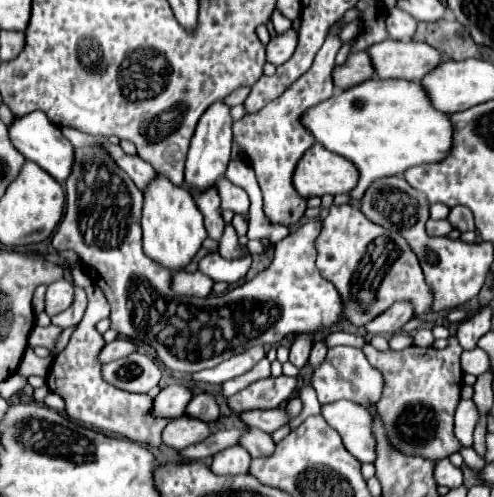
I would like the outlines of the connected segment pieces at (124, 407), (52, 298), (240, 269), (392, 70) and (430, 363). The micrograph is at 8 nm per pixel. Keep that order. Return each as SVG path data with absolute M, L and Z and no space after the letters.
M86 288L88 294L88 308L84 318L80 320L76 332L72 334L66 348L54 358L46 384L50 392L58 394L64 400L66 414L78 422L90 424L102 432L120 434L132 442L148 444L148 446L162 446L162 430L170 420L156 420L152 416L152 396L150 394L130 394L120 388L114 388L106 380L102 380L102 362L98 360L98 352L104 348L104 338L96 330L96 324L102 318L108 318L110 306L102 296L100 288Z
M58 280L48 286L46 292L46 314L54 316L66 310L74 300L74 286L68 280Z
M218 252L208 254L200 260L200 272L210 276L214 282L226 282L226 284L236 284L242 280L252 264L252 256L242 256L238 260L226 260Z
M386 40L368 48L378 78L404 78L418 82L424 74L440 64L440 52L424 42Z
M456 336L450 338L448 348L418 348L410 346L400 352L376 350L372 344L364 344L364 354L372 366L376 366L386 380L380 402L376 404L378 416L386 426L386 436L398 452L406 456L422 456L428 460L448 458L458 452L462 444L454 436L454 410L460 402L460 354L462 348Z

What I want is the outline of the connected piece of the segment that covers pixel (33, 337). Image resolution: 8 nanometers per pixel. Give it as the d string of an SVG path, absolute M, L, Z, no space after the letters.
M36 326L30 334L30 346L44 346L50 350L50 354L54 354L54 346L56 346L60 332L62 332L62 328L58 328L58 326L46 326L46 328Z

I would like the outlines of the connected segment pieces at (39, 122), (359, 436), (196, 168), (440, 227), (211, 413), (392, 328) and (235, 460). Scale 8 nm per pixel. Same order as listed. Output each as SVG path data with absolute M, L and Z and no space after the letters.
M42 110L30 112L30 114L20 116L20 118L14 118L10 128L8 128L8 136L10 136L14 148L26 160L36 162L42 170L46 170L58 182L64 182L68 178L68 174L72 170L72 160L74 160L74 146L62 136L60 128L56 124L52 124Z
M340 400L336 404L322 406L324 420L340 434L346 450L360 462L374 462L374 434L370 410Z
M222 100L210 104L210 108L200 116L188 160L186 160L186 184L204 190L212 184L216 184L218 178L224 176L226 166L230 162L230 148L232 148L232 118L230 118L230 106Z
M428 220L426 222L426 232L430 236L446 236L450 230L452 230L452 224L448 220L436 220L436 222Z
M200 392L200 394L196 394L196 396L190 400L190 404L188 404L188 408L186 408L186 414L194 416L194 418L200 418L200 420L204 420L204 422L214 422L214 420L218 420L218 404L216 404L214 394L210 394L210 392Z
M400 302L400 304L392 304L386 312L382 312L382 316L376 316L374 320L370 320L370 324L366 324L366 330L370 334L394 334L400 332L400 328L414 318L414 308L412 304Z
M232 446L218 452L212 460L214 474L246 474L250 468L250 454L242 446Z

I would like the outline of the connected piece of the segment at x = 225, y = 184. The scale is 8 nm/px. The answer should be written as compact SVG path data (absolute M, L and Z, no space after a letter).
M222 178L218 180L218 192L220 192L220 198L222 198L222 210L232 210L236 214L246 214L248 212L248 206L250 206L250 200L248 200L248 194L234 186L230 180Z

